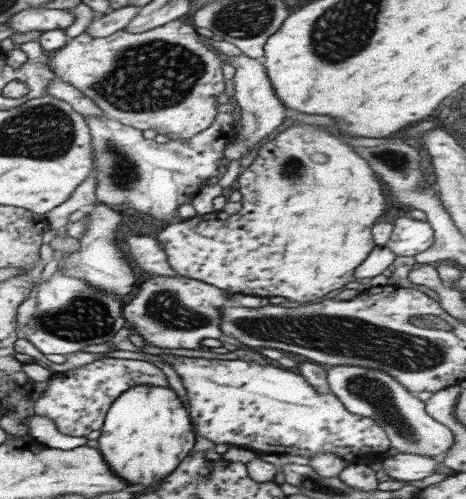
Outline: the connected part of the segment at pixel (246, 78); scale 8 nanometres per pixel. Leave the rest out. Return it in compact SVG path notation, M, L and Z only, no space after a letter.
M198 35L200 43L203 43L210 51L213 51L221 63L228 62L235 68L232 77L234 88L234 99L239 107L239 123L241 129L235 133L234 139L225 145L222 156L231 162L231 160L239 160L241 156L247 154L249 150L253 150L255 144L259 144L267 134L271 134L285 118L285 107L277 98L274 88L271 86L270 80L267 78L265 67L260 63L260 60L249 58L242 53L236 57L225 57L222 53L215 51L201 35Z

